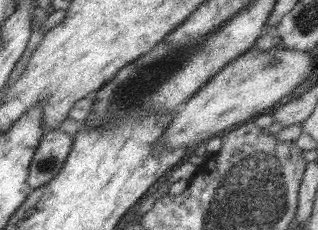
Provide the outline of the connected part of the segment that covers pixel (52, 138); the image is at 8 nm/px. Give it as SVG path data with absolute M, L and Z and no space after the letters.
M59 127L43 132L29 165L27 184L31 189L48 183L61 170L71 144L71 137Z

